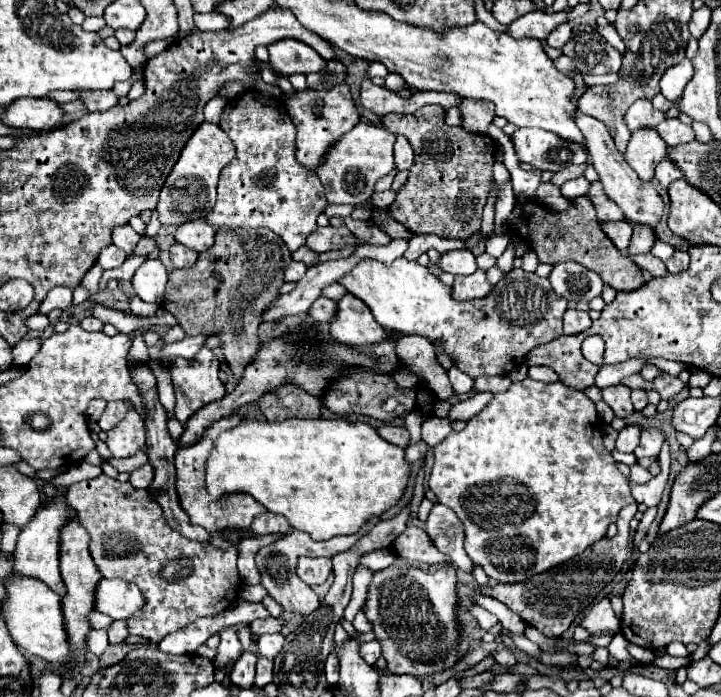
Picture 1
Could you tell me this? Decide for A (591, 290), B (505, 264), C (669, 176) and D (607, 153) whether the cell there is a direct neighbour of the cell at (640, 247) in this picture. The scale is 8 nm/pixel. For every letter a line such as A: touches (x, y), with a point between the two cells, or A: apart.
A: apart
B: apart
C: apart
D: touches (644, 224)

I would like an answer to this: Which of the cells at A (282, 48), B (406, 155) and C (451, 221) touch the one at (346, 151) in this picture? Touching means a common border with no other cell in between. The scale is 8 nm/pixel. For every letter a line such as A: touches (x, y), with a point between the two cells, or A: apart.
A: apart
B: touches (393, 152)
C: touches (387, 130)

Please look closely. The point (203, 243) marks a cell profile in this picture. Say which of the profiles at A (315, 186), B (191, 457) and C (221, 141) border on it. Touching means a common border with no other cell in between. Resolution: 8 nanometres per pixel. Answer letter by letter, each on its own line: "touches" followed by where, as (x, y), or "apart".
A: touches (210, 224)
B: apart
C: touches (190, 221)

